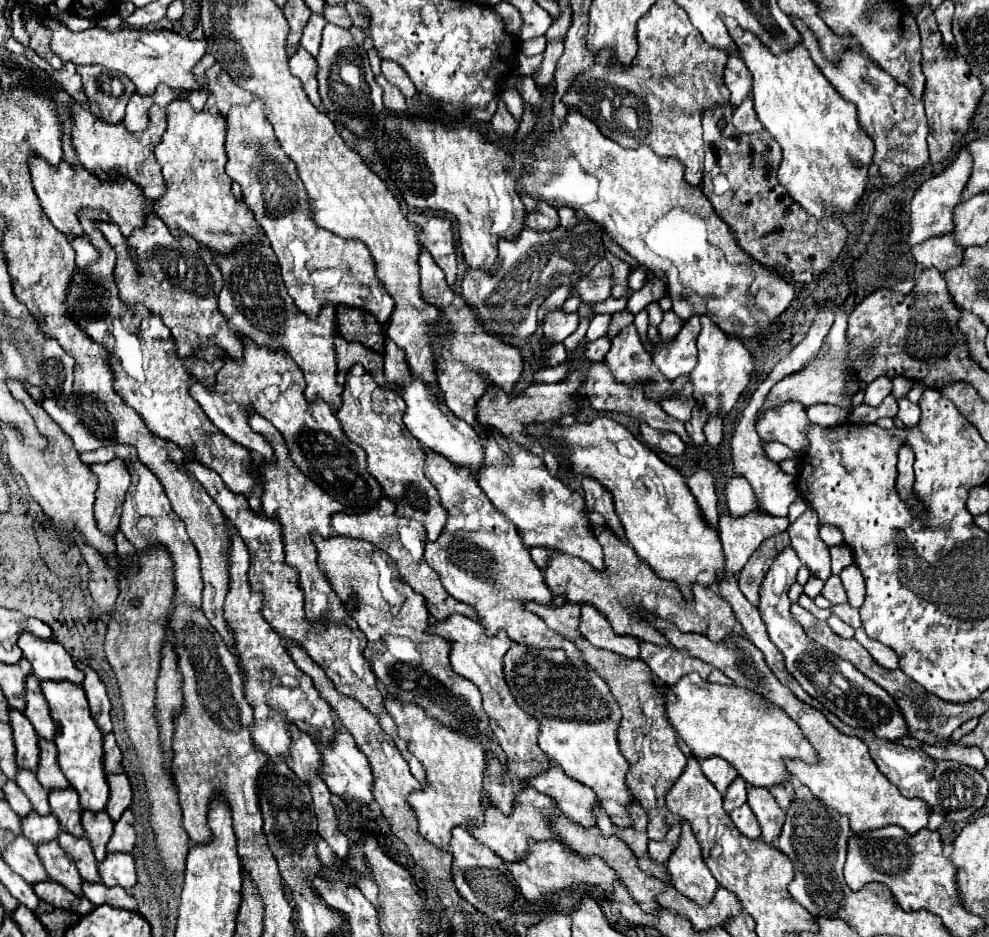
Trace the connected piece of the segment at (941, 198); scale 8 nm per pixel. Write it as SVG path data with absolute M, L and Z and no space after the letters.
M962 148L958 152L958 156L954 158L954 162L940 174L932 176L930 180L926 180L914 194L912 204L910 204L910 234L906 238L908 246L920 244L928 238L934 236L944 236L950 234L954 224L952 224L952 208L958 204L958 198L962 196L962 190L970 178L970 170L972 170L972 158L968 154L966 148Z

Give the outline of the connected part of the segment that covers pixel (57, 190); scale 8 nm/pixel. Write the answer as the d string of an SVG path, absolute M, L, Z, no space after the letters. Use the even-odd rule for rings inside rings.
M32 154L28 160L30 166L30 176L32 176L32 184L34 190L38 194L40 206L44 210L44 214L48 216L48 220L56 226L56 230L60 230L62 234L68 236L84 236L82 226L78 222L78 210L80 208L100 208L104 210L112 222L116 222L120 226L122 234L130 234L134 228L142 228L144 226L144 218L146 218L146 198L142 194L142 190L126 180L126 178L110 178L110 180L98 180L98 176L90 174L84 166L70 166L64 158L60 160L58 166L50 166L42 156Z

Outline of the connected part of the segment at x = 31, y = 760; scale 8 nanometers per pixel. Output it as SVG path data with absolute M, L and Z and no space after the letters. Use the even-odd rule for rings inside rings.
M10 708L10 726L14 730L16 764L20 768L36 772L40 750L38 750L38 734L36 734L34 726L22 712L18 712L14 708Z

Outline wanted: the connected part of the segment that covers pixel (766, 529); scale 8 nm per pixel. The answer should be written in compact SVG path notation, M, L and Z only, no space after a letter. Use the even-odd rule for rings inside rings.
M728 512L720 514L720 540L726 556L726 570L740 574L752 552L770 536L788 528L788 518L778 518L766 512L750 512L740 518L732 518Z

